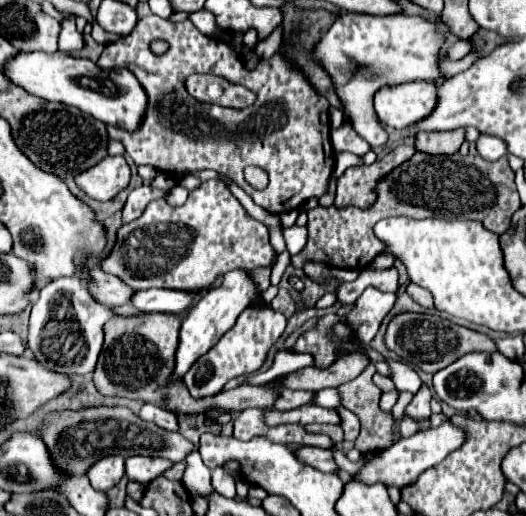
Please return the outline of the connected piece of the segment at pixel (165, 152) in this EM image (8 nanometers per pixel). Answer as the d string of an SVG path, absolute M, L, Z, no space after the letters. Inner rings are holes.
M148 16L136 24L130 36L106 44L96 64L100 64L100 68L128 68L140 80L148 96L148 108L136 132L106 126L108 136L126 146L136 166L150 164L178 176L198 170L216 170L234 180L258 206L272 214L290 212L310 198L320 198L328 192L336 162L330 144L330 106L282 54L276 54L268 62L260 60L256 70L248 72L228 44L204 36L190 20L172 24L164 18ZM154 38L162 38L170 44L164 56L150 52L148 44ZM190 74L216 74L232 84L244 84L244 88L256 92L258 100L244 110L198 102L184 86ZM244 166L262 168L270 178L268 186L264 190L252 188L244 180Z

